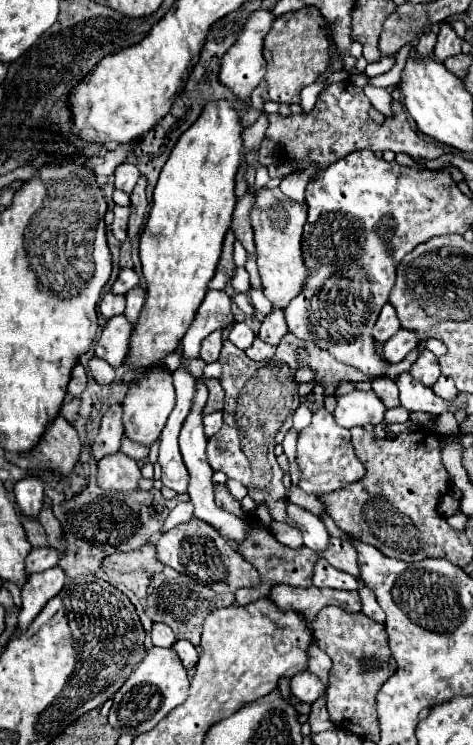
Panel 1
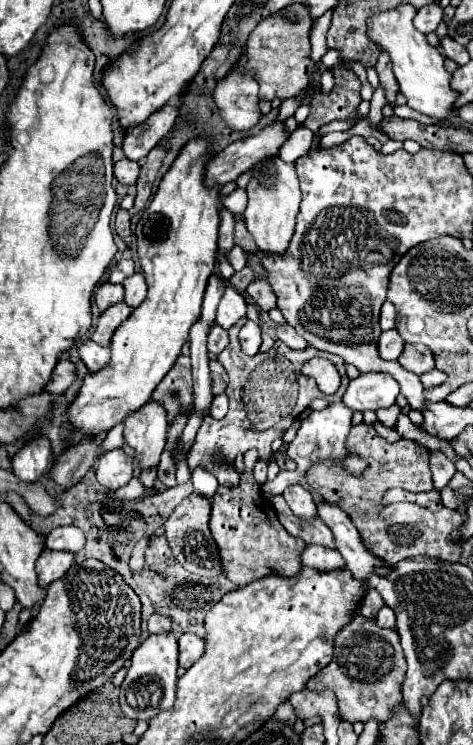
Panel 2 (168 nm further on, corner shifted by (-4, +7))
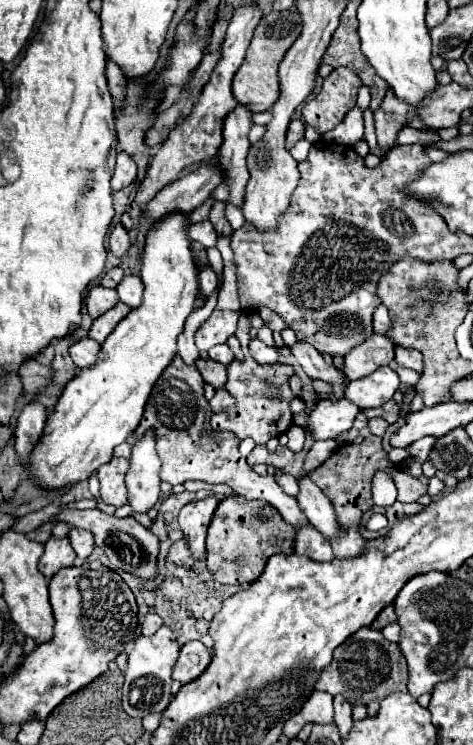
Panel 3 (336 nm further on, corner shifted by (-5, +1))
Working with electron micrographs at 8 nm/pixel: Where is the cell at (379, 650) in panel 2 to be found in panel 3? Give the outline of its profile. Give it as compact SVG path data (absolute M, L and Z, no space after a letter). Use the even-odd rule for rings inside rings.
M363 628L349 636L341 646L333 652L333 662L323 670L321 678L317 680L317 690L325 690L329 694L343 694L351 704L369 704L371 700L383 700L391 692L407 692L407 662L399 648L383 638L379 630Z

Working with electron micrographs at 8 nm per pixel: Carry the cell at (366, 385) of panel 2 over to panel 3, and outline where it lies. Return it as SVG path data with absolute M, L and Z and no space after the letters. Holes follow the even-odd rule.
M389 366L377 368L373 374L363 376L347 386L347 398L355 402L361 410L377 408L393 398L399 388L399 376Z

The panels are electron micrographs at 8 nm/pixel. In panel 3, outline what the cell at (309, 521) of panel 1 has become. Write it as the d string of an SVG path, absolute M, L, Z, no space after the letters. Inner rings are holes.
M283 474L283 476L277 480L277 484L283 488L283 492L287 492L287 494L291 494L291 496L297 496L297 492L299 492L297 480L295 480L291 474Z

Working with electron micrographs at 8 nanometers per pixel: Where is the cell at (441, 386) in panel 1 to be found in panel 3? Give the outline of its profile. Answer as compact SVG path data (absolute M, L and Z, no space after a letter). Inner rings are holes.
M393 364L393 370L399 374L399 378L401 378L401 384L403 386L407 386L407 388L411 388L411 386L415 386L417 382L419 382L419 372L415 372L415 370L409 370L409 368L403 368L403 366L399 366L399 364Z

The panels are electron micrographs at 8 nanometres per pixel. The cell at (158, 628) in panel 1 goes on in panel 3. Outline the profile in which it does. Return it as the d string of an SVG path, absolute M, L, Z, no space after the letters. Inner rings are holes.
M151 610L151 612L145 616L143 624L141 624L141 632L147 634L147 636L151 636L151 634L155 634L161 626L163 626L163 620L161 620L161 618Z

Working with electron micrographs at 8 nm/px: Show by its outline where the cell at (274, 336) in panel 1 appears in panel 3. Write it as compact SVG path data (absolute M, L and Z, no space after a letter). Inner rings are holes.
M297 342L295 346L291 346L293 356L297 358L297 362L301 364L301 368L305 370L305 374L313 380L323 380L327 384L333 386L333 396L335 398L343 398L345 396L345 386L347 386L347 376L343 376L335 366L329 366L323 356L311 348L311 344L303 344Z

